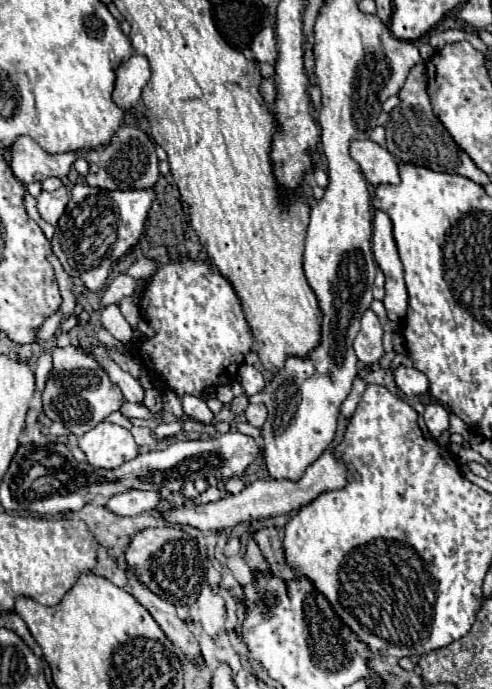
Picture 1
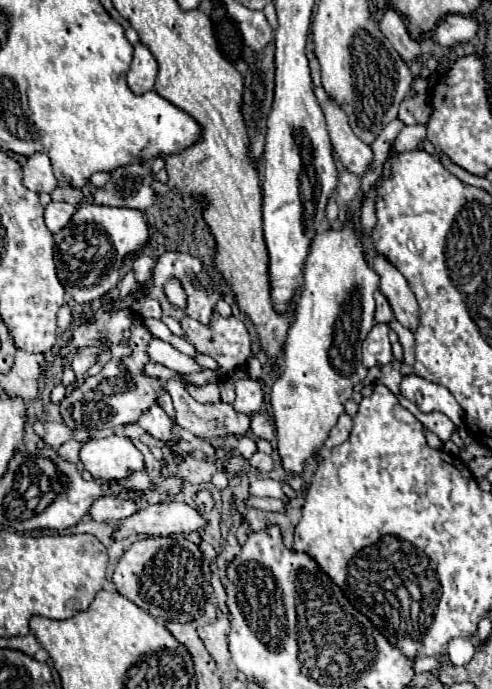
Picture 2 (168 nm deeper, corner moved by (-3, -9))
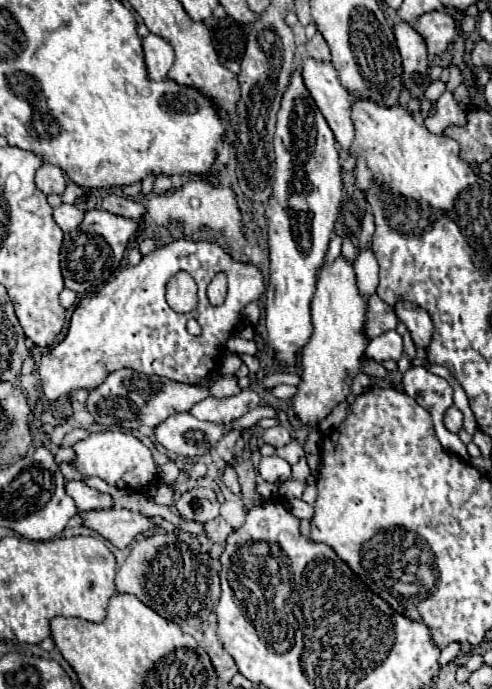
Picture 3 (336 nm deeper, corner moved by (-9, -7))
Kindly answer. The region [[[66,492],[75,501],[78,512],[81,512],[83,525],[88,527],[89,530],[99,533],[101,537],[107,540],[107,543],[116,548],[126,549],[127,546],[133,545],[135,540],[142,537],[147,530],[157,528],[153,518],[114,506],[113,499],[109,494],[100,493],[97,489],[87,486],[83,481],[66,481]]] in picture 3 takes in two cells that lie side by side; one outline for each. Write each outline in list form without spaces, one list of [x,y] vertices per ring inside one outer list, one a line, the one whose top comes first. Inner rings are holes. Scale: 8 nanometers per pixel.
[[[80,480],[66,481],[66,492],[75,501],[78,512],[108,509],[114,506],[109,494],[100,493]]]
[[[116,506],[81,512],[81,517],[85,527],[119,549],[126,549],[147,530],[157,528],[153,518]]]

